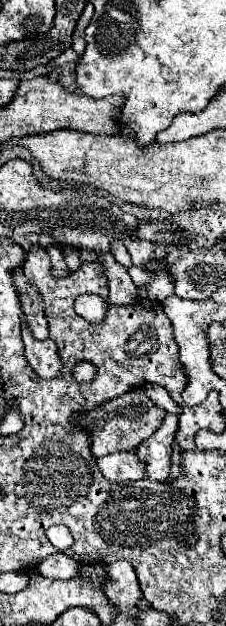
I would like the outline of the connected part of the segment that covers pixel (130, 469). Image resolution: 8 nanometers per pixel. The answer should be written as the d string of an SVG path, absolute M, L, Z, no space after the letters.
M134 452L108 454L96 458L96 464L108 482L128 482L144 478L144 466L136 460Z

